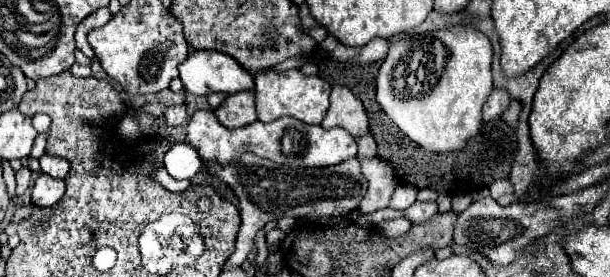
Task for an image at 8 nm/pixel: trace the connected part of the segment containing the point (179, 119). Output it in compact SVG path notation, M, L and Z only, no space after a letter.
M185 104L169 106L165 110L165 120L169 126L183 126L187 122L187 106Z

